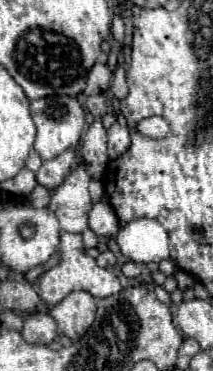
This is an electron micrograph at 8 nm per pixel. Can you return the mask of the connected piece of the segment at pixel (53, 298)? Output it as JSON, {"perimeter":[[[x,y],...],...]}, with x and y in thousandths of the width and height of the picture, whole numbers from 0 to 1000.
{"perimeter":[[[291,625],[282,636],[282,706],[235,728],[216,728],[178,760],[188,760],[188,803],[235,830],[254,830],[329,787],[357,787],[357,782],[423,787],[441,803],[507,803],[516,792],[554,792],[554,782],[573,782],[573,765],[535,733],[460,722],[451,701],[394,685],[385,631],[329,631],[329,625]]]}

